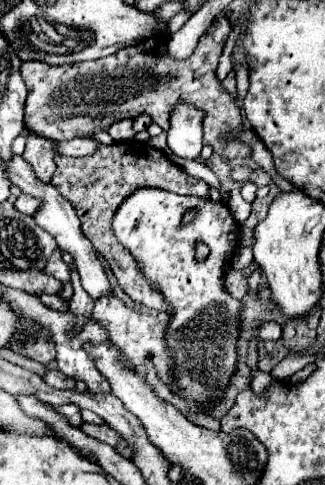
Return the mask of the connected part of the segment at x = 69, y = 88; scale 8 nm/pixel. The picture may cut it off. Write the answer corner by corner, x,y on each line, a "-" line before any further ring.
216,18
208,32
200,38
196,52
182,62
168,60
166,38
160,36
146,40
144,44
122,48
106,58
92,62
72,62
64,66
50,66
36,60
22,62
20,74
28,88
24,116
26,128
48,136
50,140
72,140
108,130
116,120
148,114
162,130
168,130
168,116
172,106
178,102
188,102
206,112
203,143
212,146
214,154
224,160
250,156
248,146
238,140
230,142
228,146
220,144
220,134
230,134
242,124
236,100
226,92
216,76
218,60
230,30
232,24
228,18

